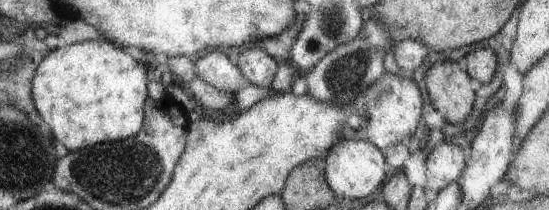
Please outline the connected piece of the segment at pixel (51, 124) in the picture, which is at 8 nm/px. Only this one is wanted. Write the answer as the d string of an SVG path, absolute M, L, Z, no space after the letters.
M86 40L48 51L37 64L30 80L30 97L52 138L67 150L76 151L94 144L112 143L135 136L143 124L147 85L145 67L126 50L113 46L109 41Z

